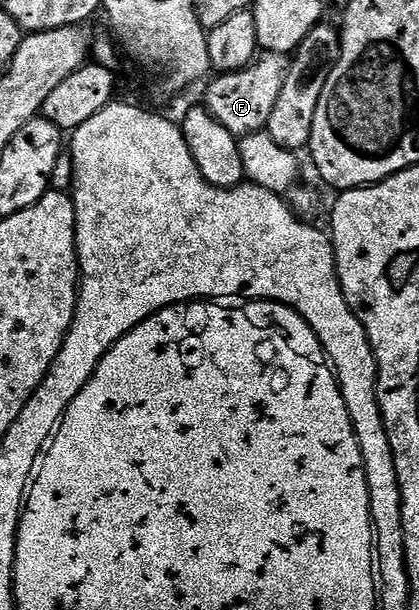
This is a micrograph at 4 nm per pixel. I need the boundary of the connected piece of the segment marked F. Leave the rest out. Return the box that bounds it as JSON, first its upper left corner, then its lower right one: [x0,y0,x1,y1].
[203,52,289,139]

